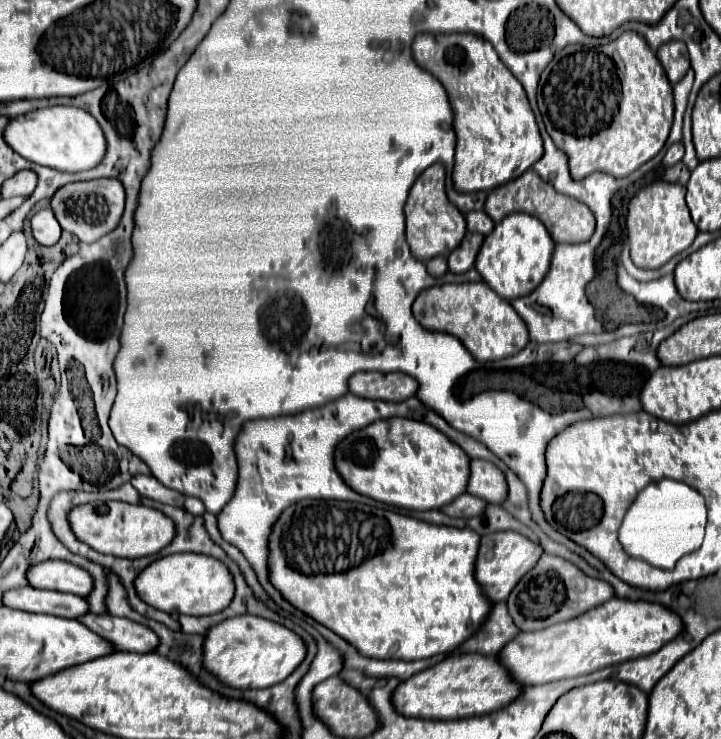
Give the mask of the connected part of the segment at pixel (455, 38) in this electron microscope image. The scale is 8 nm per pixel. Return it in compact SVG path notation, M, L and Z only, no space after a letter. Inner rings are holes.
M417 34L413 40L413 58L421 68L439 78L455 112L453 126L457 134L457 148L453 184L457 192L493 190L501 184L507 184L509 180L519 178L543 156L543 140L525 88L499 60L495 48L485 38L477 34Z

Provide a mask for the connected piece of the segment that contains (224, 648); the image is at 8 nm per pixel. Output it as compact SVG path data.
M235 616L205 634L205 668L233 688L269 688L279 684L305 656L307 646L299 634L261 616Z

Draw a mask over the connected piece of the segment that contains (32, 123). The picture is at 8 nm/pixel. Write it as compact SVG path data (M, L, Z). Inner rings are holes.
M51 106L17 116L5 128L5 142L23 158L55 168L59 172L83 172L101 164L107 152L107 138L99 122L83 108Z

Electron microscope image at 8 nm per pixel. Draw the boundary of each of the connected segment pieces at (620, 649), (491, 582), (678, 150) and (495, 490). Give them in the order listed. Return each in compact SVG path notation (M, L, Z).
M615 596L573 620L559 622L545 630L521 632L499 652L499 660L507 664L507 670L511 670L511 676L517 682L535 686L591 674L595 670L657 652L669 640L677 638L681 630L681 618L667 606Z
M503 532L503 534L509 534L509 536L485 534L481 538L481 548L479 548L477 566L475 566L475 576L491 602L505 600L511 594L513 586L517 586L517 582L529 570L533 570L533 566L537 566L537 560L543 556L543 548L539 542L531 542L527 536L515 534L515 532Z
M675 142L675 144L671 144L671 146L667 148L667 152L665 152L663 166L675 166L675 164L683 158L683 152L685 152L683 142Z
M473 460L467 492L483 500L489 498L489 504L503 504L507 498L505 474L493 462Z

